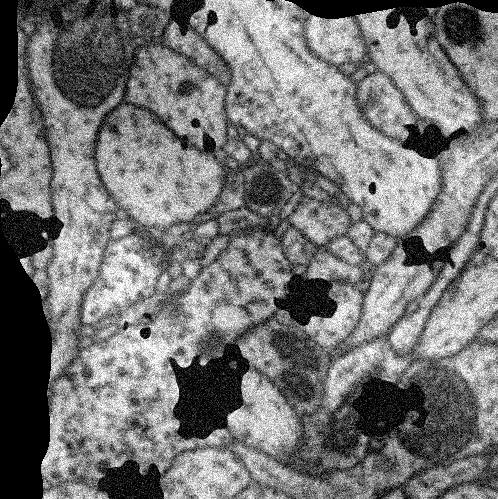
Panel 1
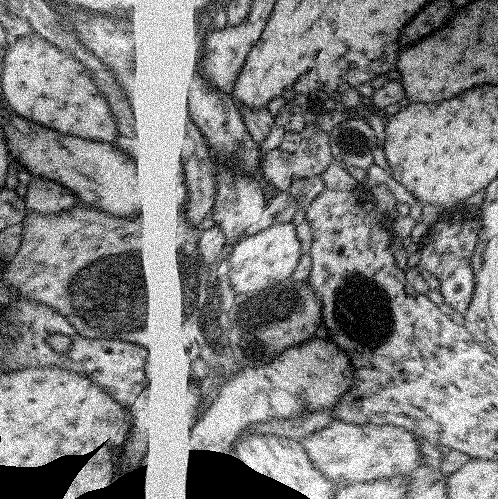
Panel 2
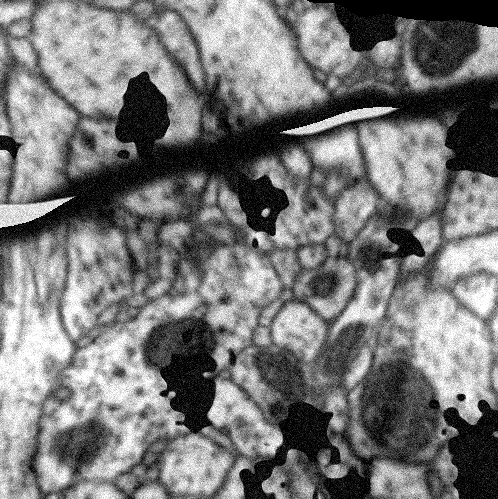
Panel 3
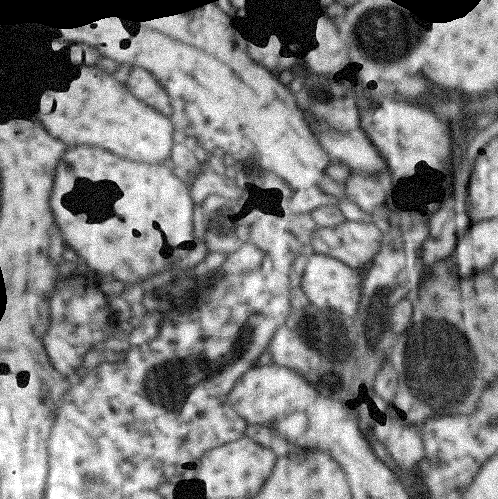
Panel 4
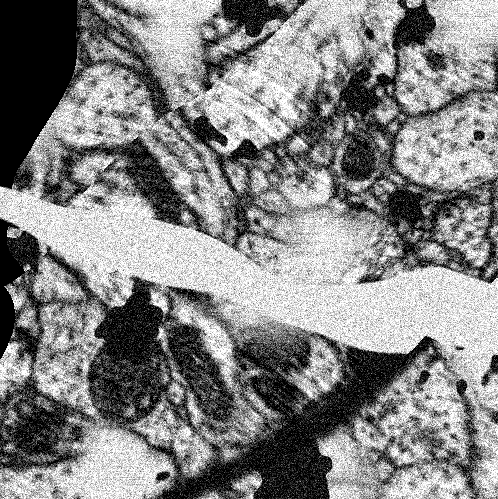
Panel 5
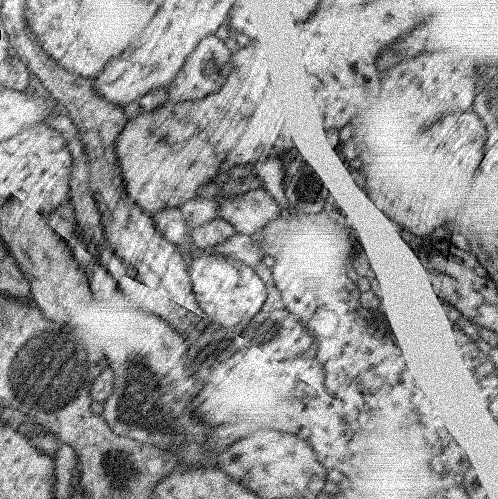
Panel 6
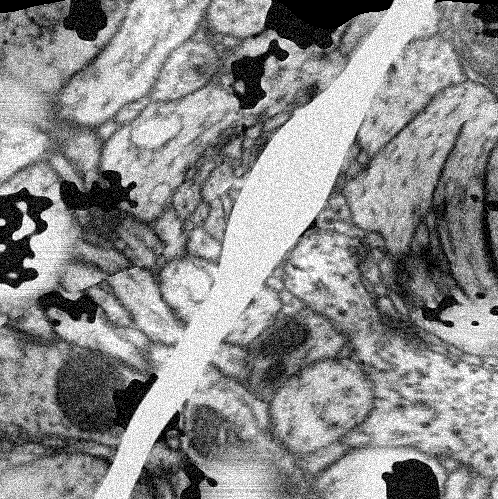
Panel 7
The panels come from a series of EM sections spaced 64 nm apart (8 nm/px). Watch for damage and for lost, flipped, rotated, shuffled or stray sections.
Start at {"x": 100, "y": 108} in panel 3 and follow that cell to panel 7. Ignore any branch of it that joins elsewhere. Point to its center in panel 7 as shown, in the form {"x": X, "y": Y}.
{"x": 400, "y": 85}

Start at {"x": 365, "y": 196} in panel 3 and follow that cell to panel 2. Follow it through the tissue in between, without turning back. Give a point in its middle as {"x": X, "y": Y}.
{"x": 256, "y": 124}

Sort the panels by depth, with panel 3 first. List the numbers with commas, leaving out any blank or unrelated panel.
3, 4, 2, 5, 1, 6, 7

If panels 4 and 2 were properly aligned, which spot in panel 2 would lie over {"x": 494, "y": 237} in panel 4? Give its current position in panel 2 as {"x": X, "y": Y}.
{"x": 73, "y": 159}

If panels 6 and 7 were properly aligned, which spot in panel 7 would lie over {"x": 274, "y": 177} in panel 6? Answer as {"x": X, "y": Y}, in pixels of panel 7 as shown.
{"x": 235, "y": 149}

